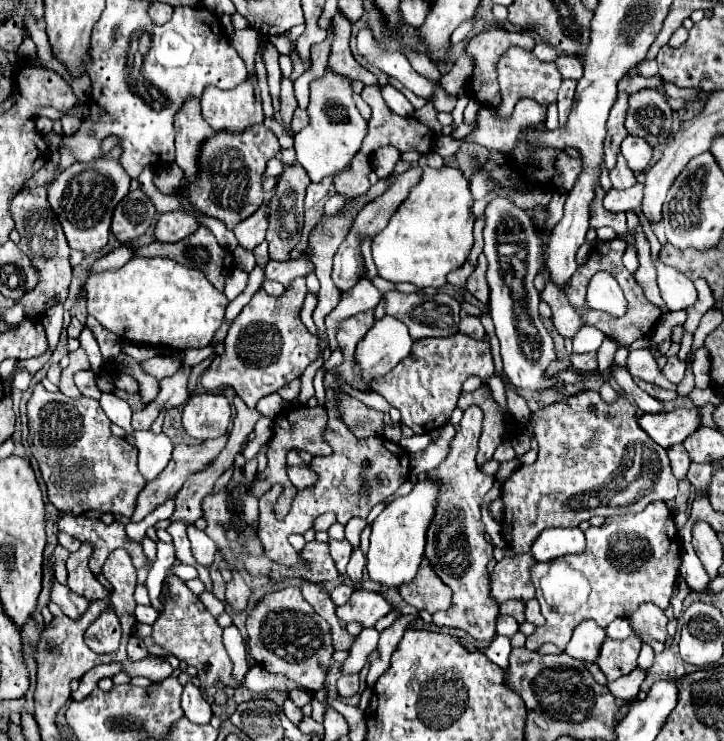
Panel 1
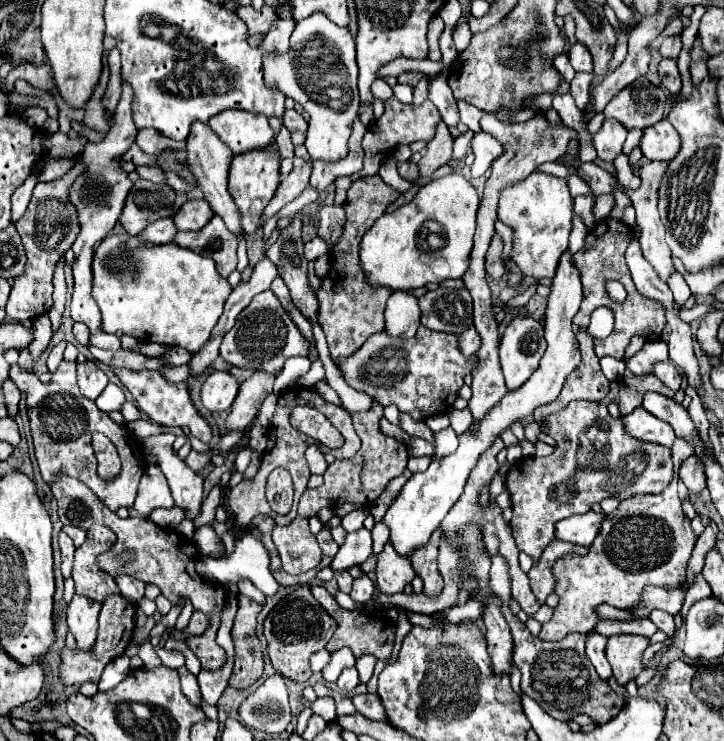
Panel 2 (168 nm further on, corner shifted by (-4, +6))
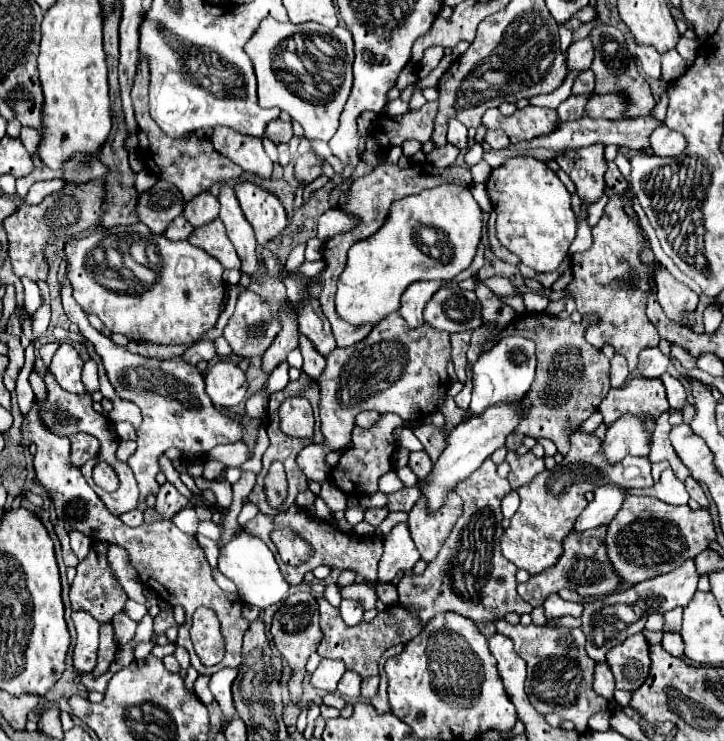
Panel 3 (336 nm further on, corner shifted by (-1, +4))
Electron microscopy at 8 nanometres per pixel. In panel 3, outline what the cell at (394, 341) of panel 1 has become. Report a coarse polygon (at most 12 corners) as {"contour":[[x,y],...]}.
{"contour":[[414,282],[398,312],[410,328],[424,324],[422,310],[442,282]]}

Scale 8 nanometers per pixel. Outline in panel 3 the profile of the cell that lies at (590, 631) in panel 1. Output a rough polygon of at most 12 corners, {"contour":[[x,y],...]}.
{"contour":[[606,662],[594,668],[594,690],[614,696],[614,674]]}

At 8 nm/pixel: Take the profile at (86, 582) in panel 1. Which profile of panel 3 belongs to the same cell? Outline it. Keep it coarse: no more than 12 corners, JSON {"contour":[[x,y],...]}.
{"contour":[[92,542],[70,586],[74,610],[100,624],[124,610],[126,592],[108,562],[108,542]]}

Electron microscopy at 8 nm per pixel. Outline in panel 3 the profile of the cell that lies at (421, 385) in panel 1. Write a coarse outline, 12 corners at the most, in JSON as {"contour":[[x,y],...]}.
{"contour":[[392,312],[334,348],[318,378],[314,482],[358,412],[426,420],[448,388],[450,336]]}

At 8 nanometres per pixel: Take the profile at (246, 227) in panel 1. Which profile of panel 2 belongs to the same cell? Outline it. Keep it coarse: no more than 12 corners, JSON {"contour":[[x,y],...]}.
{"contour":[[293,160],[293,170],[281,180],[275,198],[265,208],[271,218],[307,186],[311,164]]}

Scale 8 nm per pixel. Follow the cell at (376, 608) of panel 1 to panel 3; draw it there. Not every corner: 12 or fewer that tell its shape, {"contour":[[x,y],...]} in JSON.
{"contour":[[396,524],[384,538],[378,581],[392,582],[410,570],[420,554],[408,524]]}

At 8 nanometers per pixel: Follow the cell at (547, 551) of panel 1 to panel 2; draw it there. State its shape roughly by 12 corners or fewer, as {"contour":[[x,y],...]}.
{"contour":[[605,512],[557,522],[557,540],[589,546]]}

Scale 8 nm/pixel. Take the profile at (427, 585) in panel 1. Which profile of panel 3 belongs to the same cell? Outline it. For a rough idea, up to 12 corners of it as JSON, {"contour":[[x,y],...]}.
{"contour":[[448,494],[442,510],[422,498],[410,512],[412,540],[426,564],[436,558],[460,514],[462,498]]}

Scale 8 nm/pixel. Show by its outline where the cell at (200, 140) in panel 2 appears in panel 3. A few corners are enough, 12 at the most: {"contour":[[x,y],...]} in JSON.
{"contour":[[222,184],[220,216],[242,272],[258,270],[254,232],[234,190]]}

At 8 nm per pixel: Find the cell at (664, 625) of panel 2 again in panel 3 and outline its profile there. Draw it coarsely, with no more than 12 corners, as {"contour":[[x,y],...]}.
{"contour":[[682,608],[664,614],[664,630],[680,632]]}

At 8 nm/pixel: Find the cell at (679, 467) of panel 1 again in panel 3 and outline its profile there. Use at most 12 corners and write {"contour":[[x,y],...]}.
{"contour":[[692,476],[684,484],[690,498],[702,508],[708,508],[708,498]]}

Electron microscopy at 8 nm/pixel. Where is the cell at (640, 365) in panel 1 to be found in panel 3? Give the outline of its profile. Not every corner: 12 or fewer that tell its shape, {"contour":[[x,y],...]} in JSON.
{"contour":[[664,374],[670,410],[680,412],[686,390],[678,378]]}

